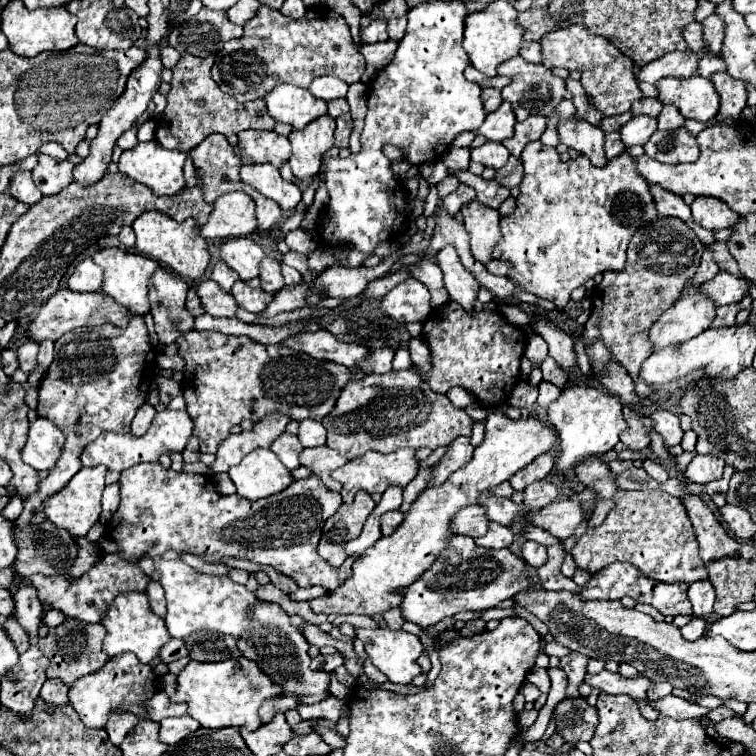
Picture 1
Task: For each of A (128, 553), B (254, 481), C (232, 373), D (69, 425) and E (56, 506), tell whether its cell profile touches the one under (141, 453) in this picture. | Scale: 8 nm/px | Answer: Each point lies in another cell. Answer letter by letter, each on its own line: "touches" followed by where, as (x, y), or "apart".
A: touches (138, 463)
B: apart
C: touches (191, 420)
D: touches (96, 438)
E: touches (96, 465)

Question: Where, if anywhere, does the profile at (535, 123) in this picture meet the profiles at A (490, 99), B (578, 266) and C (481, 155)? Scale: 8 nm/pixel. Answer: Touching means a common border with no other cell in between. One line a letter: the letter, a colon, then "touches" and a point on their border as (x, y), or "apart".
A: apart
B: touches (527, 145)
C: touches (506, 148)

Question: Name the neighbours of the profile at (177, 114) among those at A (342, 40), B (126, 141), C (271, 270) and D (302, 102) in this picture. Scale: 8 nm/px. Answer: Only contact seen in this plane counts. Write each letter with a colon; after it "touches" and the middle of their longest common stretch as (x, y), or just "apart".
A: touches (225, 91)
B: apart
C: apart
D: touches (268, 111)

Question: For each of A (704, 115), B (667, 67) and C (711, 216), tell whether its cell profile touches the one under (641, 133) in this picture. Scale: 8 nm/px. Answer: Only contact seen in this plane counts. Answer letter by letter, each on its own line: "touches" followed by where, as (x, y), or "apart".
A: apart
B: apart
C: apart

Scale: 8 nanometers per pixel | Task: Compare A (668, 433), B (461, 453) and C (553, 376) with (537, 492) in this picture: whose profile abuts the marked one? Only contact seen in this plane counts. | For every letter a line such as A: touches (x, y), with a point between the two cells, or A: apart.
A: apart
B: apart
C: apart

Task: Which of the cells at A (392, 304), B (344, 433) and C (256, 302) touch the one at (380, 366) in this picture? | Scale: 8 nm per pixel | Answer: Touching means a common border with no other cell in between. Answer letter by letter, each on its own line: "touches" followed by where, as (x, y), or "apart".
A: apart
B: touches (372, 372)
C: apart

